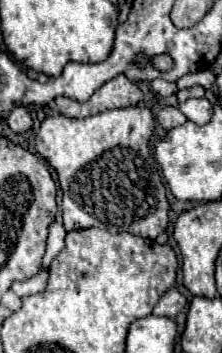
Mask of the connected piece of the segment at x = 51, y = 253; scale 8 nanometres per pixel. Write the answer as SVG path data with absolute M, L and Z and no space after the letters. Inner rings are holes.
M55 220L51 226L49 226L49 240L47 240L47 252L45 252L45 258L43 258L43 268L47 270L51 260L65 248L65 228L59 220Z

